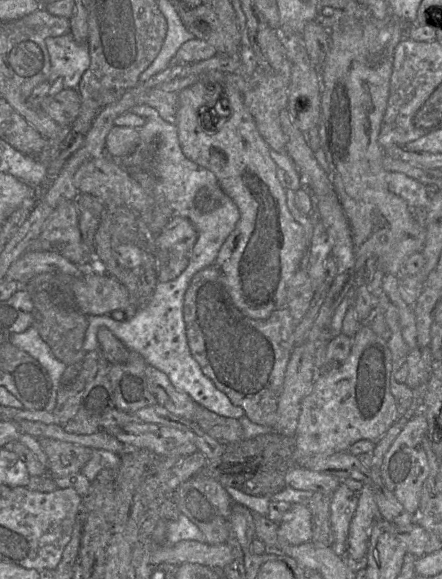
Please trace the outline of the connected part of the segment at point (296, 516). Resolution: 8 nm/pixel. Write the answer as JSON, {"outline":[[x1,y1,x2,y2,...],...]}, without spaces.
{"outline":[[292,504,278,523,278,536,284,542,298,546,312,539,312,516,303,504]]}

